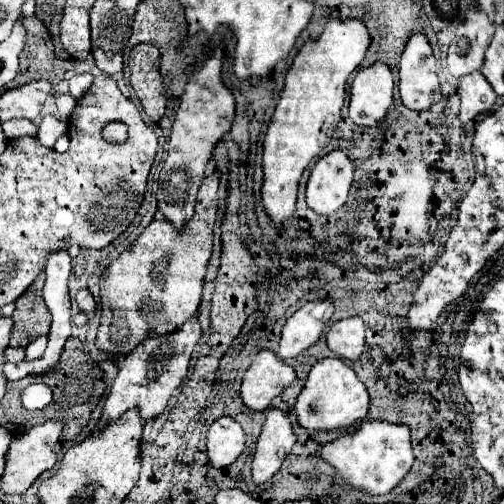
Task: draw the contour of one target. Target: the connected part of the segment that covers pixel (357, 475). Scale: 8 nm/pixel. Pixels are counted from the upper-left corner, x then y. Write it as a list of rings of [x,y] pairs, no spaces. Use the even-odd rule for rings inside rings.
[[[365,419],[353,433],[345,433],[335,441],[323,445],[321,457],[329,465],[333,465],[337,473],[355,489],[369,495],[389,493],[409,473],[415,459],[409,439],[409,427],[389,423],[385,419]]]

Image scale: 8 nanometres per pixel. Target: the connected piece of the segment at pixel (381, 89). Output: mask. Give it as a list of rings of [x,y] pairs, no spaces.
[[[385,63],[361,69],[351,83],[349,117],[355,125],[377,127],[393,107],[393,75]]]

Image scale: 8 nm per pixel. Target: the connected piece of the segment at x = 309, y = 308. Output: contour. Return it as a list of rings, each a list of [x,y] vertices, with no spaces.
[[[313,301],[303,305],[295,315],[291,315],[281,331],[281,345],[279,345],[279,357],[281,359],[293,359],[301,351],[309,349],[317,343],[323,327],[327,325],[331,317],[331,305]]]

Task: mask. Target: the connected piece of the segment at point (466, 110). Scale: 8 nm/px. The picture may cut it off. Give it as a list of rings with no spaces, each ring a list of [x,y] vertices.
[[[479,71],[459,79],[459,97],[461,97],[461,109],[459,109],[461,125],[469,123],[481,113],[487,113],[497,99],[493,89],[489,87],[489,81],[485,81],[485,77],[481,77]]]

